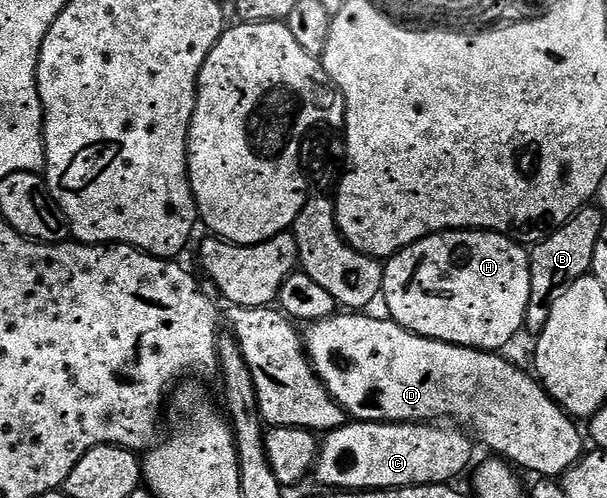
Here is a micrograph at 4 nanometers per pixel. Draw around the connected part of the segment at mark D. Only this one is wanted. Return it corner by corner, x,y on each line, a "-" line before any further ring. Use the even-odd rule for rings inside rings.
337,314
335,316
331,316
330,318
326,318
325,320
317,320
315,322
309,323
306,328
306,351
308,354
308,359
312,362
312,369
314,369
317,374
320,375
320,380
323,384
328,388
328,393
331,394
335,400
343,406
345,412
348,413
349,417
353,421
356,422
371,422
373,424
423,424
425,422
455,422
457,425
463,426
477,441
481,440
482,443
485,444
486,447
489,448
489,453
495,454
497,457
503,458
507,463
515,466
517,469
523,470
525,468
528,472
537,472
535,475
540,478
560,478
563,477
564,473
568,471
568,469
573,468
573,466
580,461
581,456
585,455
586,447
584,448
584,440
580,437
580,432
576,429
577,421
573,419
573,417
569,416
567,412
564,411
563,408
560,407
559,404
556,403
555,400
552,399
551,396
548,395
547,392
544,391
544,385
540,383
539,379
531,371
523,372
522,369
519,368
516,364
511,364
508,360
503,360
503,355
497,354
496,352
482,352
479,348
463,348
462,346
458,346
457,344
447,344
446,342
442,342
441,340
431,340
430,338
426,338
425,336
416,336
410,330
406,330
402,327
402,325
396,323
395,320
391,318
383,318
384,320
379,320
376,316
364,316
368,314

